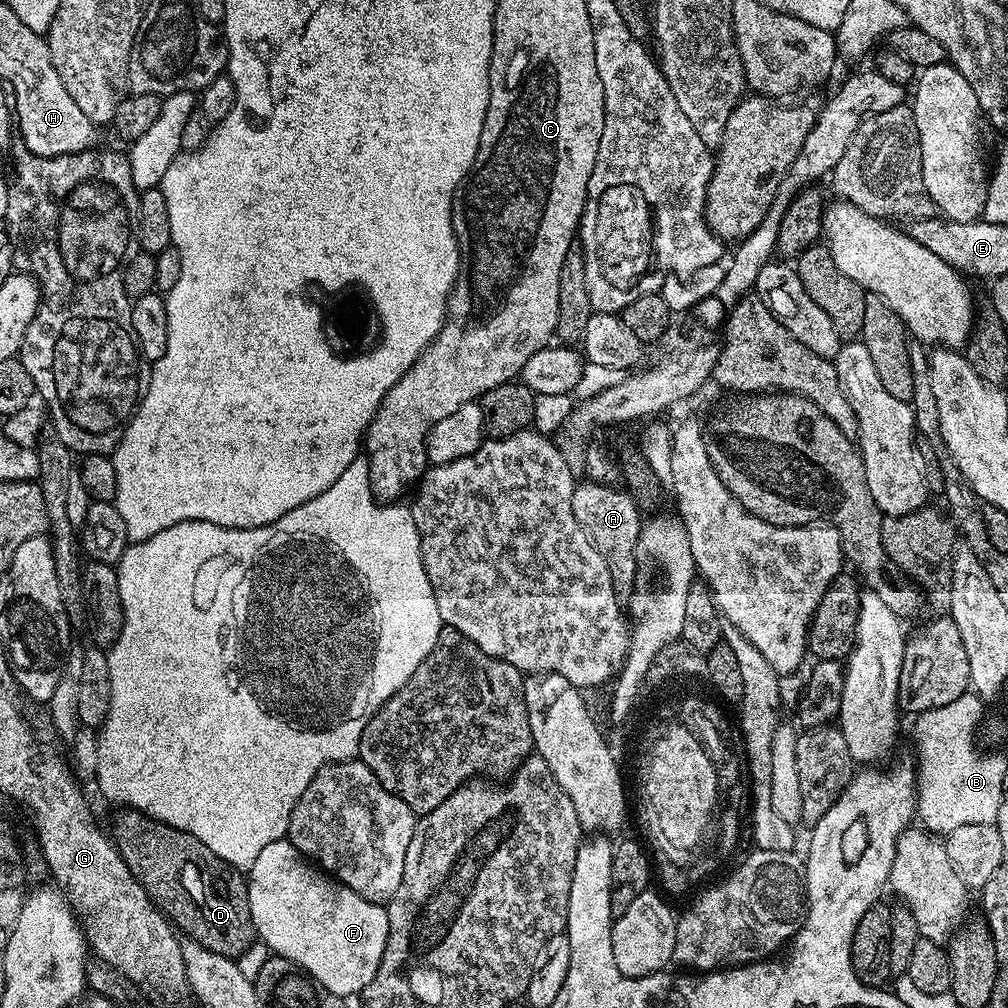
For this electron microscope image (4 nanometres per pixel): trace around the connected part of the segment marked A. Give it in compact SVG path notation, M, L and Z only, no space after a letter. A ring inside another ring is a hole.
M580 482L574 490L572 509L574 518L578 518L590 542L594 542L598 554L602 554L606 567L610 569L616 593L625 594L624 592L630 591L636 584L638 563L635 543L638 542L642 527L642 513L631 493L611 484Z

